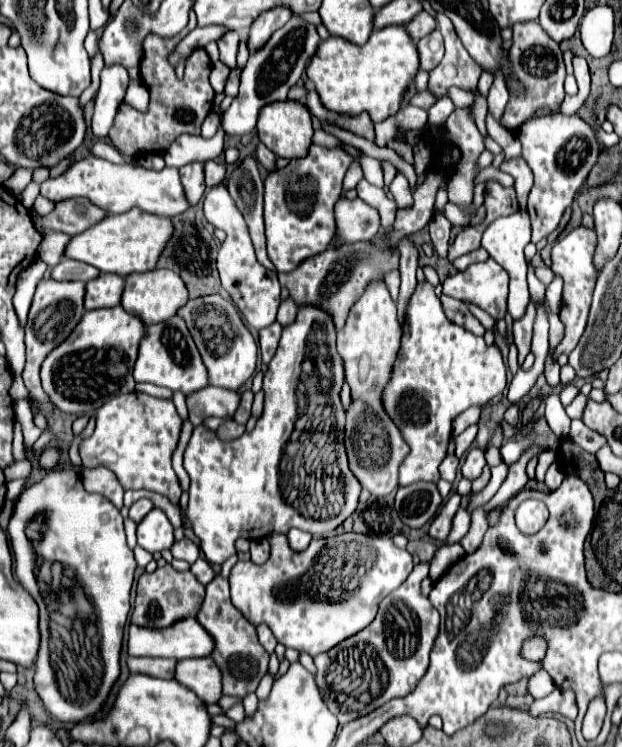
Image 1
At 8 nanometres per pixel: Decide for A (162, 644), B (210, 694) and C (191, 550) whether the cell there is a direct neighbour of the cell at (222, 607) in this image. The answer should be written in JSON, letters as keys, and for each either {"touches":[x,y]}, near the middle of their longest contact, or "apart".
{"A":{"touches":[208,632]},"B":{"touches":[220,670]},"C":"apart"}

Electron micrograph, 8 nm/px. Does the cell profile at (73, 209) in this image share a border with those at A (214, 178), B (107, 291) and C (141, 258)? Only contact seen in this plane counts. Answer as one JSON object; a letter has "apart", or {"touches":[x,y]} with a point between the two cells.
{"A":"apart","B":"apart","C":{"touches":[91,226]}}

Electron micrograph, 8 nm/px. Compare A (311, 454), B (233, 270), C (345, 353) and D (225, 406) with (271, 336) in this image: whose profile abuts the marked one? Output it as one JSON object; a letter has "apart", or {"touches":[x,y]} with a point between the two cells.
{"A":{"touches":[277,346]},"B":{"touches":[268,325]},"C":"apart","D":"apart"}

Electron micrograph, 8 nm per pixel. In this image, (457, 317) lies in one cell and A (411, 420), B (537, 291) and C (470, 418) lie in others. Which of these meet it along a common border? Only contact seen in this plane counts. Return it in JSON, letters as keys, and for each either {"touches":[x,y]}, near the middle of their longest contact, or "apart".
{"A":{"touches":[456,323]},"B":"apart","C":"apart"}

